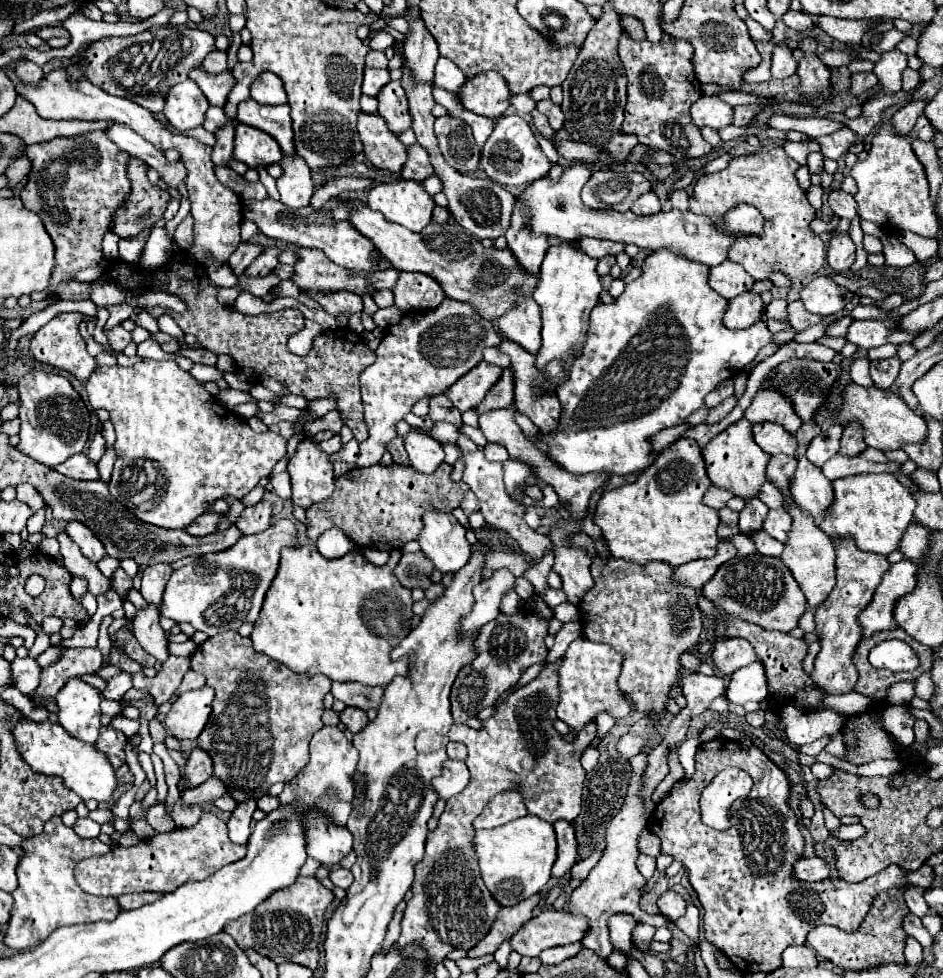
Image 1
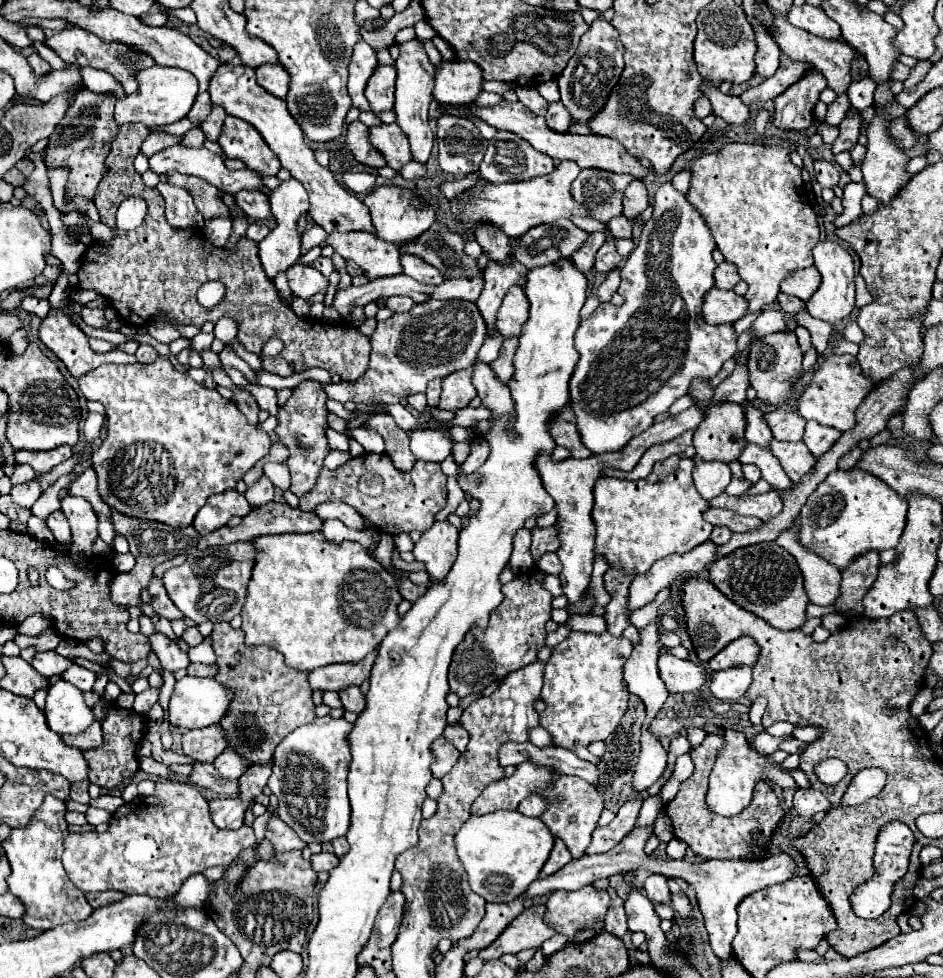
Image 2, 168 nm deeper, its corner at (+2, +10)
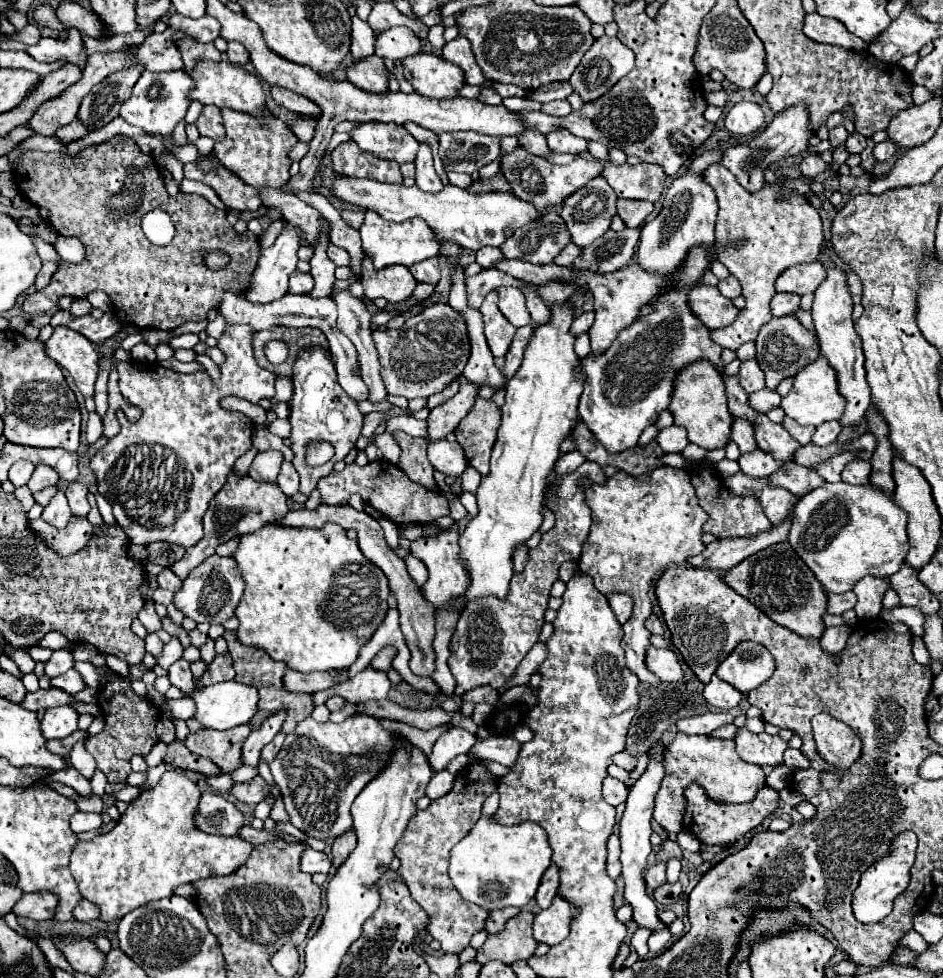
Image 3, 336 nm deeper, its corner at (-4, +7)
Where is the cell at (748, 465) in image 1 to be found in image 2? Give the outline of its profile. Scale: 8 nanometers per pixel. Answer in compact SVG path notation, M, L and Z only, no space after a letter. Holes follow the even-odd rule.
M693 380L691 388L689 388L689 396L693 398L695 406L699 406L705 412L705 420L701 420L701 424L695 428L693 432L693 446L697 450L695 456L699 456L699 460L703 462L711 462L711 460L721 460L725 464L737 460L741 448L745 446L745 412L741 404L733 404L733 402L715 402L715 388L709 384L709 380Z

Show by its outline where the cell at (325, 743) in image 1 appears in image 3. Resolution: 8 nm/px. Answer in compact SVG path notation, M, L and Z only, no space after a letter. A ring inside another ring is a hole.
M365 715L347 717L339 725L335 725L331 721L319 723L311 717L301 721L295 727L295 731L285 737L285 743L283 743L277 759L269 765L273 779L281 791L281 799L285 803L291 823L297 829L301 829L303 833L307 833L315 839L321 839L321 841L329 841L329 839L335 839L335 837L347 833L353 823L351 813L349 813L353 799L369 783L369 779L373 779L383 769L383 765L387 763L387 759L391 755L391 747L395 747L391 733L385 731L381 725L377 725L377 721L373 717L365 717Z

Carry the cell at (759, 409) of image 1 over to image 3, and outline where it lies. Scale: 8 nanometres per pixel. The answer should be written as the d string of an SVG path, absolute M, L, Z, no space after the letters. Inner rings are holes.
M775 317L771 319L757 335L757 363L765 373L767 389L777 389L777 385L797 373L797 365L809 365L817 359L817 343L815 337L799 323L795 317Z

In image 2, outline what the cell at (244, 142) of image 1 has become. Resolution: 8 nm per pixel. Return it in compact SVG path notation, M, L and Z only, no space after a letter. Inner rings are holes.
M227 116L221 136L219 136L219 146L225 154L225 158L237 158L241 160L249 170L255 170L263 176L277 176L281 170L281 162L269 148L265 148L265 140L245 124L245 120L237 120L235 116Z

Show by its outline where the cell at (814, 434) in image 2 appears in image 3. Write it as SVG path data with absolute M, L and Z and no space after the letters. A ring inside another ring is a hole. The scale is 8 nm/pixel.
M835 421L823 423L823 425L817 427L817 431L813 435L813 443L819 445L819 447L827 447L827 445L837 441L839 433L841 433L841 423L835 423Z

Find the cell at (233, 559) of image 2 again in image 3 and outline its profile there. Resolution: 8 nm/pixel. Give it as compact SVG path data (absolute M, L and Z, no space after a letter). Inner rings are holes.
M211 555L205 559L199 567L195 567L187 579L183 579L181 587L173 595L173 605L189 619L197 623L225 623L229 617L235 615L235 607L239 605L239 599L243 595L245 583L243 575L239 571L239 565L233 557L221 557Z

